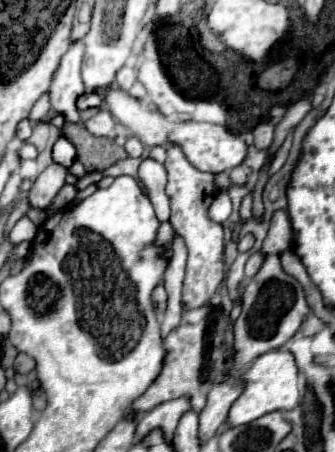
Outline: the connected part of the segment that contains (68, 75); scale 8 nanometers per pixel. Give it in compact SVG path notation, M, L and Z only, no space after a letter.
M76 40L70 44L68 52L62 56L58 70L52 78L52 108L62 112L67 120L75 118L77 124L84 124L80 112L76 110L76 100L86 92L80 78L80 64L84 56L84 42Z

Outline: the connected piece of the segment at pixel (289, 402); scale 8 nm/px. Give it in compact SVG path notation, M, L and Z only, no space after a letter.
M270 350L262 356L258 356L242 374L244 380L244 392L238 396L238 400L232 404L228 422L230 426L250 424L252 420L274 412L274 410L294 410L300 402L300 376L298 366L294 360L294 354L288 350Z

